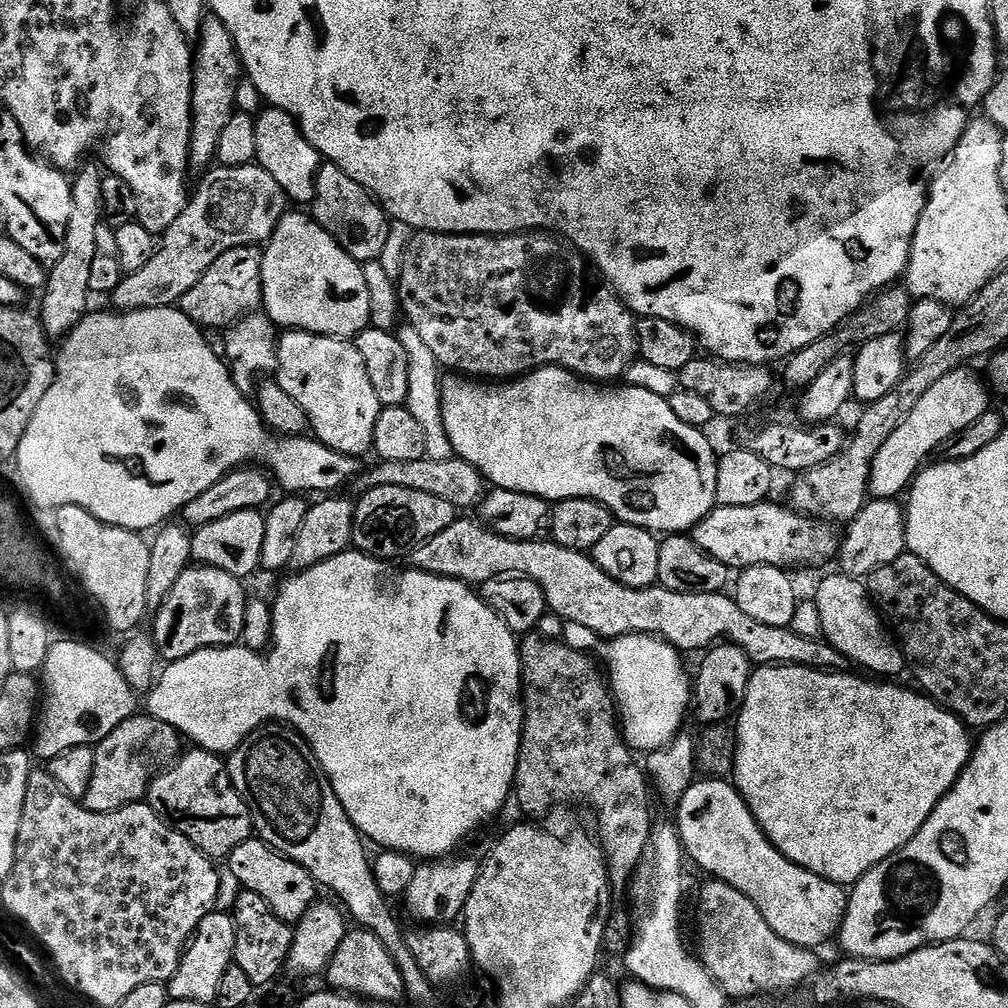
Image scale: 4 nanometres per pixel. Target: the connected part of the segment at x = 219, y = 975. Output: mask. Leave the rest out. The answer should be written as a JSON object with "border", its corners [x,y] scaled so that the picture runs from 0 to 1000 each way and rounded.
{"border":[[[221,903],[209,905],[198,916],[198,922],[190,930],[185,947],[179,959],[179,965],[169,973],[171,992],[188,992],[206,998],[209,992],[217,993],[220,988],[222,972],[226,969],[227,960],[231,959],[234,948],[234,929],[236,933],[236,917],[229,908]]]}

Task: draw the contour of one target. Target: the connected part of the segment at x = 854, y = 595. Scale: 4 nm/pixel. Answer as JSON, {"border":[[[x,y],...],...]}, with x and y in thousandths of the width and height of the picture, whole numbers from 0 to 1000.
{"border":[[[840,569],[832,570],[819,572],[813,579],[813,588],[810,591],[810,599],[813,602],[813,615],[817,618],[816,630],[846,660],[854,659],[873,673],[892,672],[889,670],[896,665],[897,659],[899,663],[897,644],[887,634],[874,604],[867,598],[862,580],[856,574]]]}

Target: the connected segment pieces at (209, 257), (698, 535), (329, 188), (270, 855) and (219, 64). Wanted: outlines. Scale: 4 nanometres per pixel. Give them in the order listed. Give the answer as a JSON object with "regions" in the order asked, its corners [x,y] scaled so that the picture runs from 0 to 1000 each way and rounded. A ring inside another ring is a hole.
{"regions":[[[[257,163],[225,166],[210,183],[200,186],[189,195],[185,208],[173,221],[166,225],[167,234],[161,238],[158,249],[140,270],[130,271],[120,281],[117,294],[123,297],[123,306],[138,308],[141,306],[174,305],[188,288],[195,286],[201,274],[212,264],[216,256],[236,245],[259,243],[269,239],[279,218],[286,212],[288,197],[274,177]]],[[[766,499],[707,504],[706,509],[688,525],[691,542],[712,554],[712,558],[720,558],[720,562],[731,565],[757,560],[779,565],[798,563],[801,560],[817,560],[828,548],[830,551],[834,547],[834,533],[829,533],[824,519],[807,514],[789,503],[777,504]]],[[[322,162],[313,181],[312,217],[355,259],[373,258],[387,246],[387,215],[381,203],[333,163]]],[[[257,831],[246,833],[236,843],[230,845],[228,850],[230,865],[242,876],[241,880],[245,884],[255,885],[257,889],[264,891],[264,895],[277,906],[281,913],[297,915],[311,904],[314,896],[315,874],[302,858],[289,853],[271,838],[270,841],[264,834]]],[[[210,18],[203,23],[200,29],[200,37],[202,36],[202,41],[199,42],[198,48],[196,44],[196,51],[192,56],[192,88],[190,93],[190,137],[192,140],[192,151],[193,154],[198,154],[200,158],[206,159],[211,154],[212,156],[215,154],[216,148],[218,146],[218,139],[222,133],[222,127],[225,126],[227,121],[229,121],[232,112],[235,110],[234,104],[234,94],[237,91],[237,87],[240,84],[240,61],[238,59],[238,54],[234,50],[234,41],[230,39],[230,32],[225,28],[222,23],[216,18]]]]}

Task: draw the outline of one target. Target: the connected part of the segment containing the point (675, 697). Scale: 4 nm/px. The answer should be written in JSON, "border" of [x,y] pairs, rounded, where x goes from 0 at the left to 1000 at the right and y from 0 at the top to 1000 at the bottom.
{"border":[[[625,629],[624,631],[612,631],[606,636],[607,639],[607,671],[605,667],[605,675],[609,680],[610,690],[609,693],[613,699],[614,709],[617,711],[617,729],[624,742],[630,744],[635,748],[646,748],[648,746],[657,745],[663,741],[666,736],[676,728],[677,723],[680,721],[679,713],[682,712],[683,706],[685,710],[685,699],[688,694],[688,679],[685,674],[685,667],[679,664],[680,652],[677,650],[675,644],[663,639],[660,635],[656,635],[654,631],[638,631],[637,629]]]}

